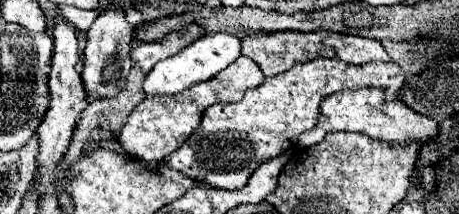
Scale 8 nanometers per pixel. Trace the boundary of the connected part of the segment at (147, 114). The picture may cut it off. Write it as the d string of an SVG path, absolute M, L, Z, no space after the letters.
M241 55L227 69L223 69L221 73L217 73L213 79L209 79L205 83L197 83L197 85L193 85L181 93L175 93L175 95L145 97L143 103L139 103L133 109L133 113L129 115L129 121L123 125L121 135L119 135L119 143L123 145L123 149L129 155L133 155L137 159L163 161L169 153L173 153L177 147L181 147L193 131L199 129L207 107L211 107L215 103L241 101L245 91L261 85L263 79L265 79L265 75L259 69L259 65Z

